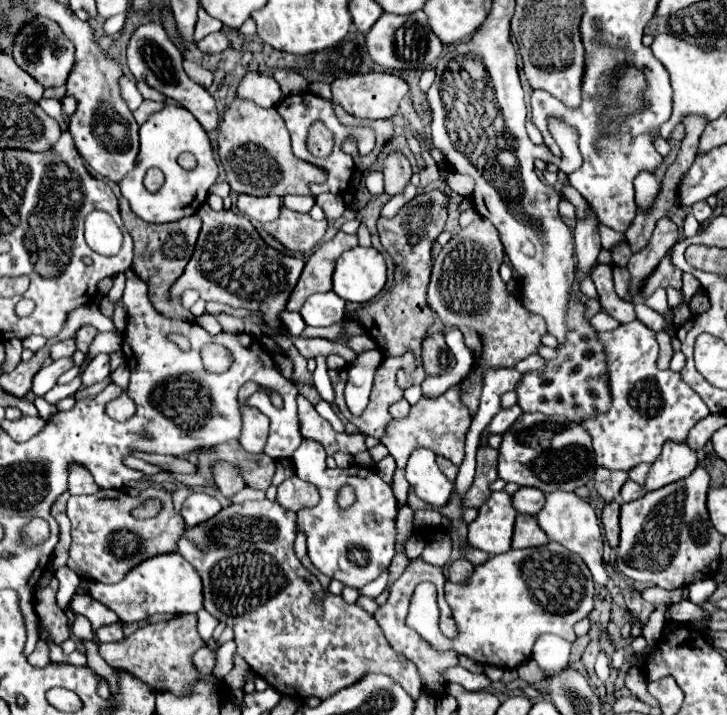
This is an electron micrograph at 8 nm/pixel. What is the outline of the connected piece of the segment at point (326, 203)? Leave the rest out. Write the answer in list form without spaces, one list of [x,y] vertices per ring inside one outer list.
[[[318,195],[316,205],[324,211],[328,223],[338,221],[342,217],[342,213],[346,211],[346,207],[342,203],[342,195]]]

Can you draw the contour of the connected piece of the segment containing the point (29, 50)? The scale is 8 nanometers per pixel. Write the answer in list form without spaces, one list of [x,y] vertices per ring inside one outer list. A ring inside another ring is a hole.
[[[44,17],[32,19],[20,29],[20,33],[14,39],[12,57],[26,73],[30,73],[44,87],[64,85],[72,65],[76,63],[76,59],[74,59],[74,43],[64,37],[64,33],[60,31],[60,27],[54,21],[44,19]]]

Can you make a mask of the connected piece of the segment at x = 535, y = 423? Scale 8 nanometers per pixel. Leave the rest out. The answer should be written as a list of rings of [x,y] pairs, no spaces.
[[[524,413],[502,435],[502,445],[498,449],[498,477],[508,483],[536,487],[544,493],[574,491],[594,477],[596,465],[590,441],[592,439],[582,429],[582,425],[572,423],[564,417]]]

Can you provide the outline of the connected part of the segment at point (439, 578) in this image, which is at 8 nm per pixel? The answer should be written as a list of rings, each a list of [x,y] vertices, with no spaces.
[[[420,557],[418,559],[412,559],[410,565],[406,567],[406,571],[392,583],[390,587],[390,595],[388,595],[388,601],[376,609],[374,613],[374,619],[378,621],[384,637],[388,639],[388,643],[392,645],[394,651],[400,651],[406,659],[410,659],[416,667],[418,667],[418,675],[422,679],[422,689],[434,697],[440,697],[446,693],[446,679],[444,679],[444,671],[450,669],[450,667],[456,667],[458,665],[458,655],[454,651],[446,651],[446,653],[438,653],[434,651],[414,629],[406,627],[406,615],[408,615],[408,605],[410,605],[410,593],[416,589],[418,583],[422,581],[430,581],[436,585],[438,589],[438,607],[440,607],[440,619],[442,621],[454,621],[452,619],[452,613],[450,613],[450,607],[444,599],[444,583],[446,583],[446,577],[444,577],[444,571],[440,567],[432,567],[430,563],[424,563]]]

